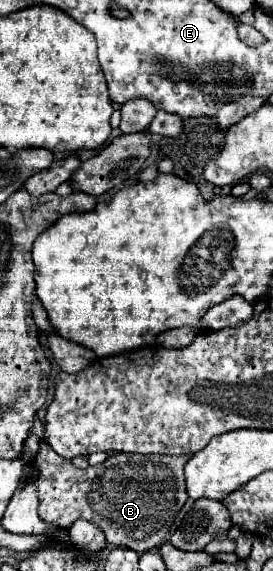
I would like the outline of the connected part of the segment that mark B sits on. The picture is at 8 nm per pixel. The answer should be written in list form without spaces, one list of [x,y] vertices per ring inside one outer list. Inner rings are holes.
[[[41,443],[41,449],[35,457],[35,467],[39,471],[39,479],[37,479],[39,515],[41,519],[61,529],[69,529],[77,519],[87,519],[105,531],[107,543],[113,547],[129,547],[137,553],[157,549],[161,547],[161,543],[169,541],[167,535],[171,535],[173,521],[187,501],[183,467],[189,459],[191,455],[171,457],[171,455],[115,453],[101,465],[79,469],[69,459],[61,459],[61,455],[57,455],[47,443]]]

